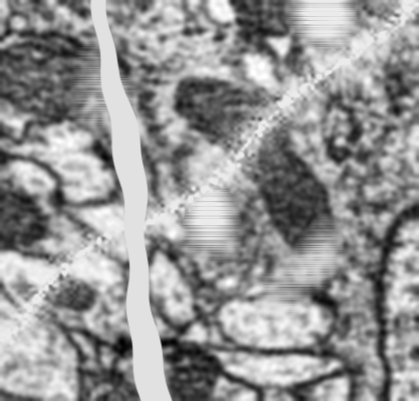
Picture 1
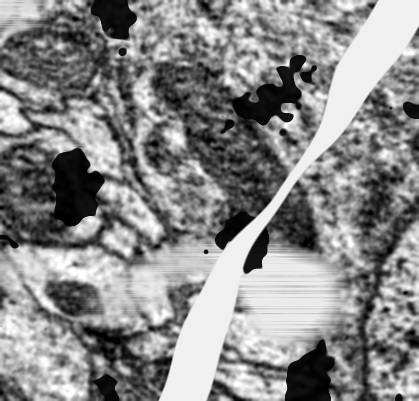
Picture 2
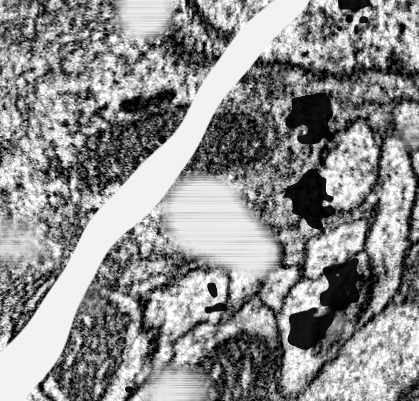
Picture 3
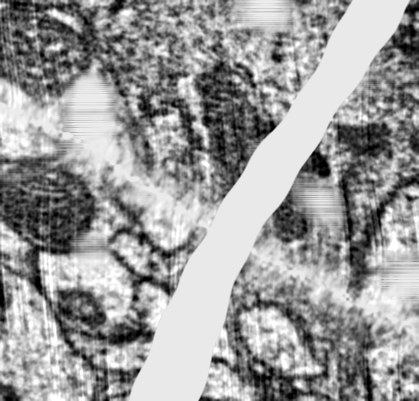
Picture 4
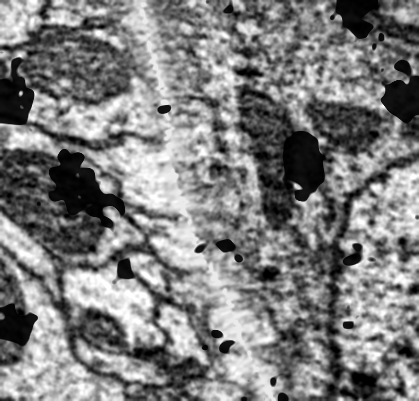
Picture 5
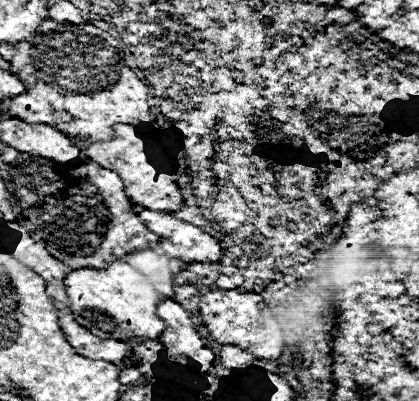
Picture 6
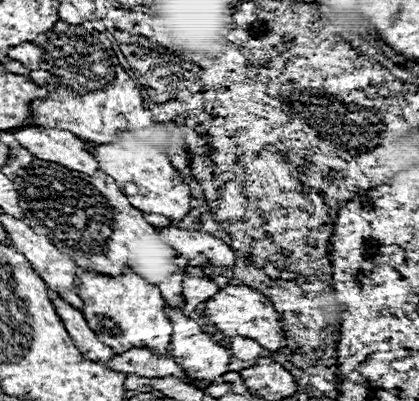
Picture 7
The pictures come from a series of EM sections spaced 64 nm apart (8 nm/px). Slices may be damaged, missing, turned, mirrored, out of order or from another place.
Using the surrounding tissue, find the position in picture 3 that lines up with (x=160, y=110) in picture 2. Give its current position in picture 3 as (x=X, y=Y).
(x=156, y=231)

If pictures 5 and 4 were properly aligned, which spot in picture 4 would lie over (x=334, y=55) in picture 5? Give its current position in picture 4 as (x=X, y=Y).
(x=311, y=51)

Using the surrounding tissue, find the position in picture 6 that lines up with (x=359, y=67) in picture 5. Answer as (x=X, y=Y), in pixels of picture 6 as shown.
(x=365, y=78)

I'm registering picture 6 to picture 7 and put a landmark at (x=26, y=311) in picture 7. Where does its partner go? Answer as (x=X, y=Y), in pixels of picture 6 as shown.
(x=18, y=310)

